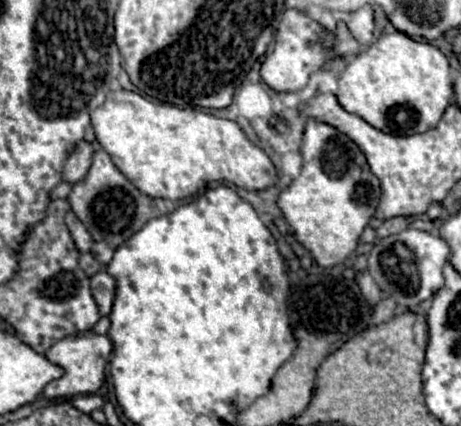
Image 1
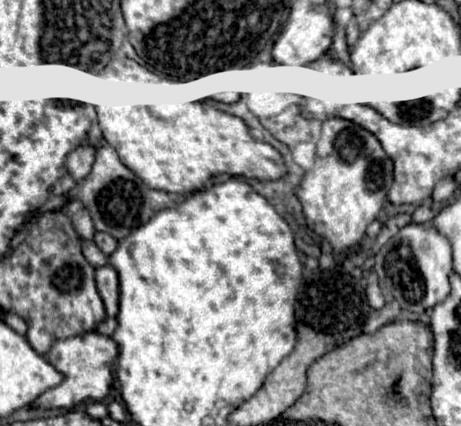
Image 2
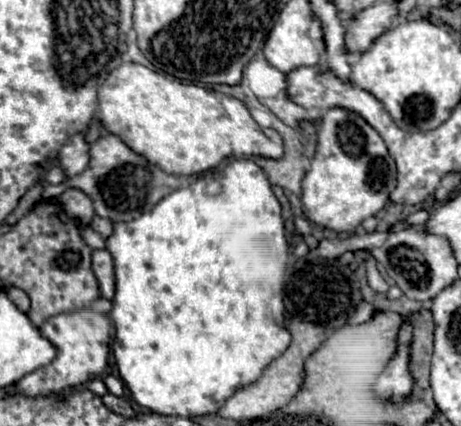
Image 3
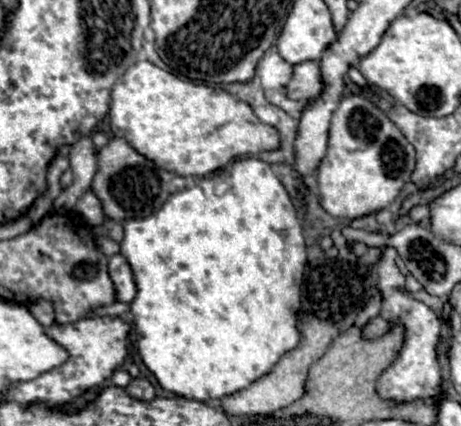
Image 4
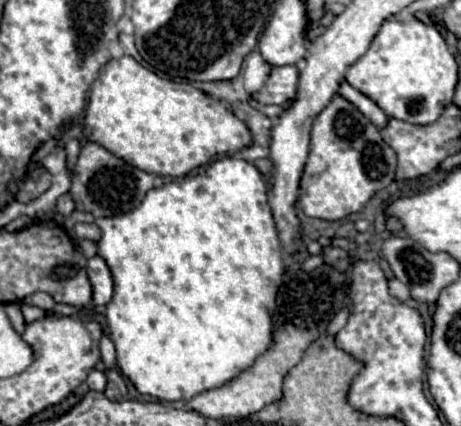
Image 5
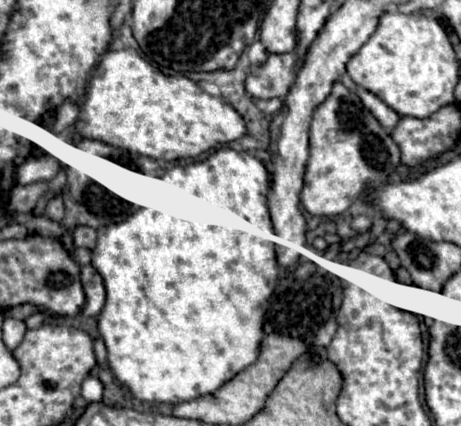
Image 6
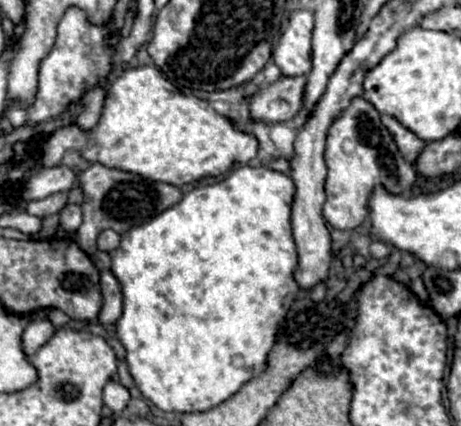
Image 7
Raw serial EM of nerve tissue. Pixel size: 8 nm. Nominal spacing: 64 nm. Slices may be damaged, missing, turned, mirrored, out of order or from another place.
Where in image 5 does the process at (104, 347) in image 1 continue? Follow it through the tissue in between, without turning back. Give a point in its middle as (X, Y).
(66, 349)

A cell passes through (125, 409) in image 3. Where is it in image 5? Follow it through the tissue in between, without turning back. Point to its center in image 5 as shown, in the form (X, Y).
(117, 391)

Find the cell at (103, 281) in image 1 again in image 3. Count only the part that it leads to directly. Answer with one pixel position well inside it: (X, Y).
(103, 267)

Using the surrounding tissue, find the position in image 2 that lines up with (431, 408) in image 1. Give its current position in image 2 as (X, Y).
(438, 416)

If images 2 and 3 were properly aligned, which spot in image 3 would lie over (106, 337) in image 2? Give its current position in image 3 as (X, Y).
(104, 314)

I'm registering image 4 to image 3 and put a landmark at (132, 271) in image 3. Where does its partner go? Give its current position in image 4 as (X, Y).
(154, 270)

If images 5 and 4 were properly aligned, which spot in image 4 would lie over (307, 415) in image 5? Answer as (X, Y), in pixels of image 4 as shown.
(324, 414)

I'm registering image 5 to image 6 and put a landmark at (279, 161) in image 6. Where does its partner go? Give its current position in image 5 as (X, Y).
(278, 164)

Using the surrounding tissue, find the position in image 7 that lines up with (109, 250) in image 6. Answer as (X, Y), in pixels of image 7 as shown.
(133, 254)

